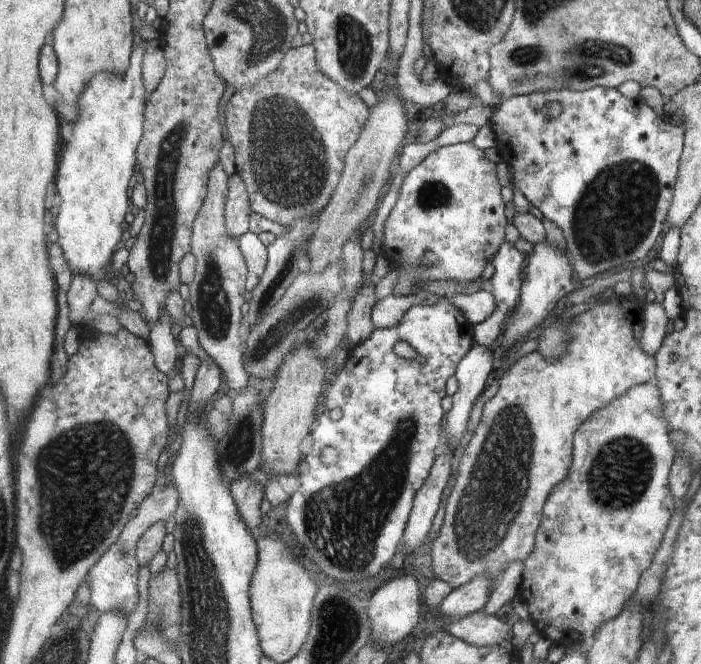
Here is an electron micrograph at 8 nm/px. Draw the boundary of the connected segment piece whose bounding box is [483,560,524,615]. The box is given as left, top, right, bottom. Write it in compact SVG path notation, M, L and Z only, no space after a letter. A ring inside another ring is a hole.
M514 560L508 563L496 588L490 595L483 612L494 615L508 600L518 595L518 588L523 573L524 563L521 560Z

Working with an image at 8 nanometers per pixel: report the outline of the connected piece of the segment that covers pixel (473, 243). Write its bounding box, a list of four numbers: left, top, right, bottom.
[382,141,508,297]

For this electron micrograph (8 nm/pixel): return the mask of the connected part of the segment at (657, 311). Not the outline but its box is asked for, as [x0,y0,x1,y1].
[641,302,668,355]

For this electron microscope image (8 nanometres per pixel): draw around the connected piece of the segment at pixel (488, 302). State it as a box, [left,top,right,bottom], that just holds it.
[449,287,495,328]

